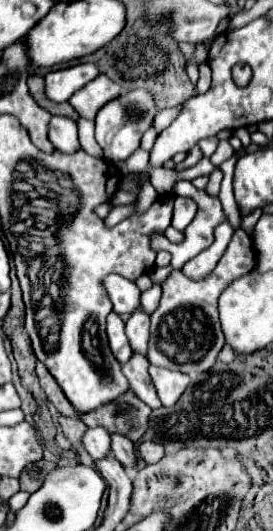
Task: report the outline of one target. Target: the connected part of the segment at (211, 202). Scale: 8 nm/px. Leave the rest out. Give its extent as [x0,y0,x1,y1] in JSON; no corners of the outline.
[172,181,228,269]

